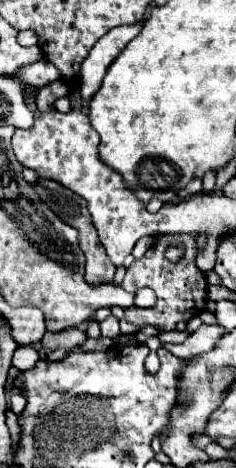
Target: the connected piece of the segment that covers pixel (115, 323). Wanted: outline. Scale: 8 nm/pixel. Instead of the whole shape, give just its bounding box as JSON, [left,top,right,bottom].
[101,315,119,337]

